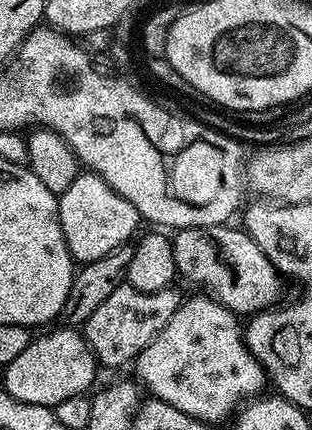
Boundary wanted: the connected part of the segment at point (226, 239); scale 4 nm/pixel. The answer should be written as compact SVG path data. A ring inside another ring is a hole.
M230 224L210 225L209 227L189 227L180 229L174 234L171 246L175 260L175 272L178 280L184 281L189 288L195 289L202 296L221 303L236 315L254 315L260 309L267 309L276 304L275 284L281 281L281 274L269 263L265 251L257 247L257 243L242 228L231 229Z

